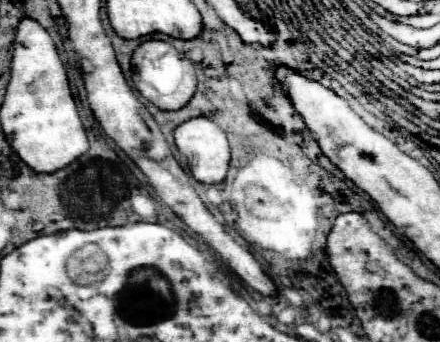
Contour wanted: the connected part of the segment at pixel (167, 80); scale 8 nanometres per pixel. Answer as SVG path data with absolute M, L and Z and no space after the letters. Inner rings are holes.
M158 39L144 41L132 55L132 67L134 67L134 87L140 91L140 95L144 95L144 99L148 99L160 109L166 111L182 109L196 93L196 71L192 61L164 41ZM144 63L154 65L144 67Z

